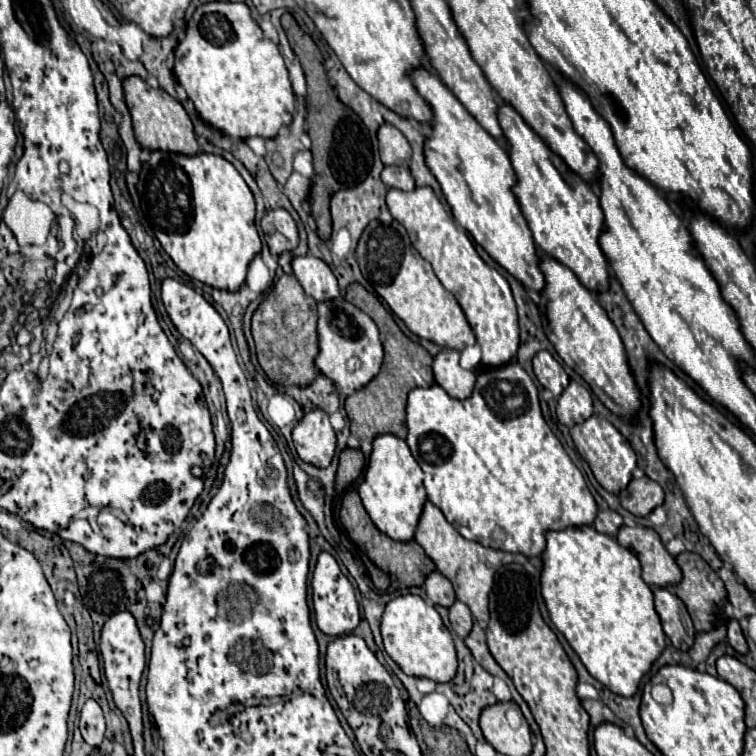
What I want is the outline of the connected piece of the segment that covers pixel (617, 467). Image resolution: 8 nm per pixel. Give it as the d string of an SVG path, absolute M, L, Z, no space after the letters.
M590 416L586 422L572 426L570 434L572 434L572 440L574 440L580 456L590 464L598 484L604 490L618 494L620 490L624 490L628 486L632 480L632 470L636 468L636 454L634 454L632 446L628 444L628 440L608 420Z

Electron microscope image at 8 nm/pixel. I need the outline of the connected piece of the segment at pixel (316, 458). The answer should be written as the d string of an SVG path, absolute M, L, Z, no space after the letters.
M324 410L308 412L292 430L294 446L298 456L316 466L330 466L336 454L336 434L328 422L328 414Z

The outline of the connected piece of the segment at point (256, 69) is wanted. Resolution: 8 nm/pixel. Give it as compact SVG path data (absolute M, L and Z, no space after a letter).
M212 2L200 6L186 30L186 38L174 50L174 72L178 84L186 90L188 98L194 102L196 112L204 122L226 132L230 138L274 138L282 126L292 122L294 114L294 92L284 64L284 56L278 46L268 40L260 26L252 20L246 4L238 2Z

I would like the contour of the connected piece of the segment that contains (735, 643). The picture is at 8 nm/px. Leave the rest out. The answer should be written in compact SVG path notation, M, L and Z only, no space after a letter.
M736 620L728 622L728 644L738 652L738 654L746 654L748 646L746 646L746 638L742 634L742 628Z

